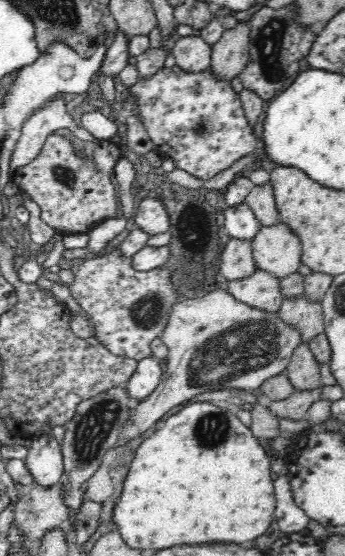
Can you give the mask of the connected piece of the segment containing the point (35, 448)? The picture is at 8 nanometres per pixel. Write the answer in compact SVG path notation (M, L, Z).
M33 436L25 463L32 479L40 487L50 488L63 480L62 453L54 437Z

